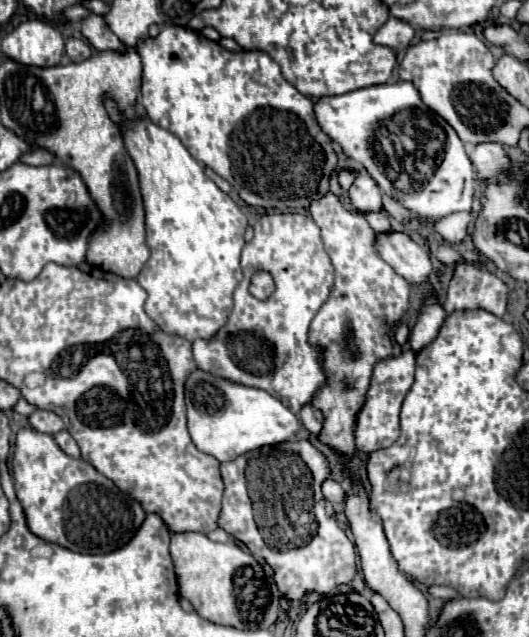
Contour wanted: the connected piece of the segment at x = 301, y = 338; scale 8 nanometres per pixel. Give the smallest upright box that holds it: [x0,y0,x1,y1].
[192,213,334,413]

